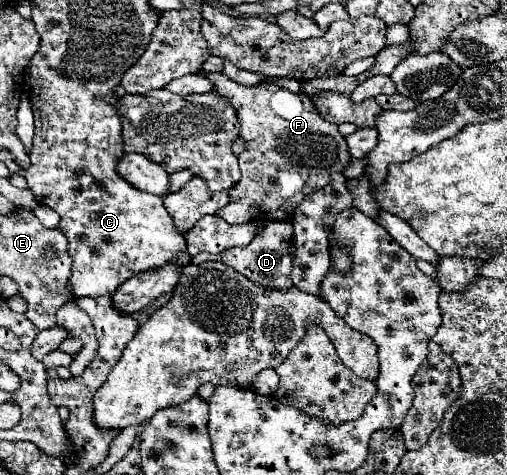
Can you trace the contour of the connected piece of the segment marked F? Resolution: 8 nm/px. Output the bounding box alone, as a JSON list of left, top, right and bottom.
[200,71,350,223]

